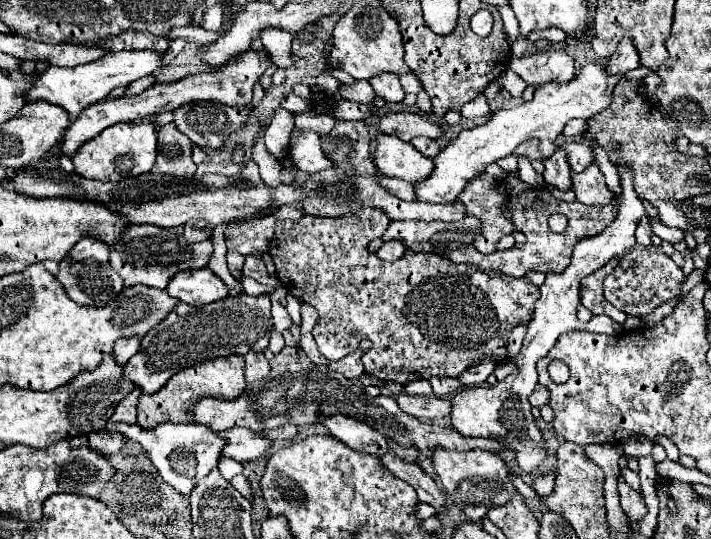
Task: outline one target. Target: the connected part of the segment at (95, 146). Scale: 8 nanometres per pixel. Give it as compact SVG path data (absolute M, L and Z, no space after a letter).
M119 123L101 131L95 139L87 141L71 157L75 173L85 179L99 181L121 181L151 171L157 157L157 135L151 123Z

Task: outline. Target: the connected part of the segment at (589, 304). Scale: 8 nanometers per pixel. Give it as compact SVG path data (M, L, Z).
M619 257L611 259L605 267L601 267L601 269L595 271L595 273L591 273L589 277L585 277L583 283L581 283L581 287L583 287L583 305L585 305L593 315L601 315L601 313L603 313L603 315L611 317L615 323L623 325L625 319L627 319L627 315L625 315L623 311L617 311L617 309L603 297L603 281L605 281L605 277L617 267L617 263L619 263Z

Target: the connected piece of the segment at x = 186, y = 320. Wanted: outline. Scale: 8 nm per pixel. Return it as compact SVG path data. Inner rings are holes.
M243 293L237 297L225 297L205 307L177 303L177 307L143 337L139 353L125 365L125 377L129 377L143 393L157 393L171 379L171 375L201 361L229 355L243 357L251 349L263 353L269 345L271 331L273 319L267 295L251 297Z

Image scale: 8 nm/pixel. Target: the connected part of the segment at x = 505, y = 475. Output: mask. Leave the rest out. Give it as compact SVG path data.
M439 447L433 451L433 465L447 493L457 491L457 499L453 501L471 521L483 519L489 509L509 503L509 499L517 493L517 489L509 481L509 475L513 475L513 471L499 455L493 455L489 451L475 449L475 451L461 453L461 451L447 451L447 449L441 451Z

